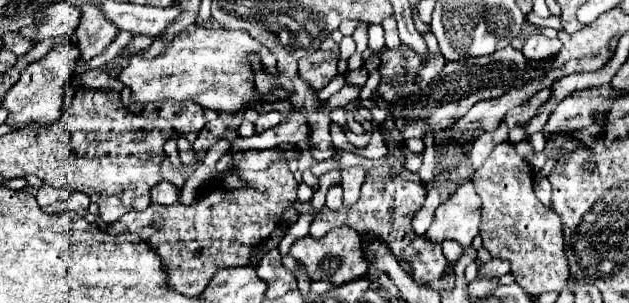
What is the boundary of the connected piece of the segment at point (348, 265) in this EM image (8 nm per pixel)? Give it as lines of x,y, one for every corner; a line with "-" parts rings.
335,228
331,232
327,232
323,238
313,240
311,236
305,236
301,240
297,240
293,244
293,248
289,250
289,254
303,262
307,268
307,276
311,280
325,280
331,282
335,286
363,278
365,276
365,260
361,260
361,236
357,236
357,232
353,232
353,228

